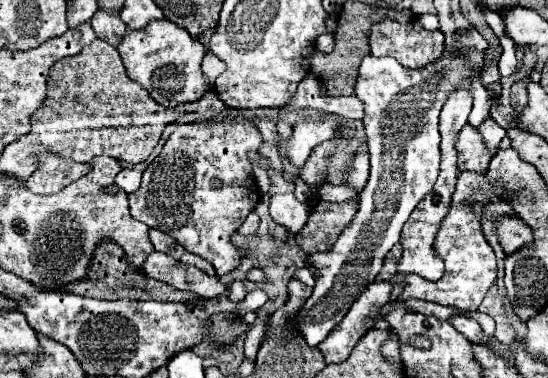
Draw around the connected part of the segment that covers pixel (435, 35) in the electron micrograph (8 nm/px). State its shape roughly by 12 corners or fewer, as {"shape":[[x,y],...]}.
{"shape":[[418,20],[370,28],[370,54],[418,70],[444,52],[444,34]]}

